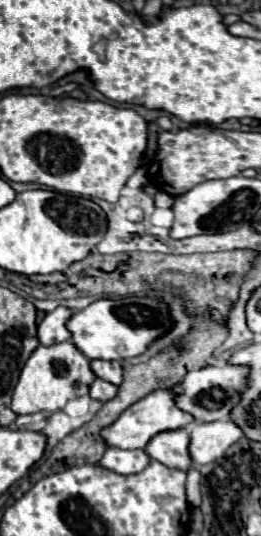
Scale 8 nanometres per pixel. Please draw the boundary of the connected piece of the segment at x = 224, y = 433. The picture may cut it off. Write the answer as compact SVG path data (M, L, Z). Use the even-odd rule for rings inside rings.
M231 419L209 423L199 421L191 433L191 457L199 465L211 463L243 437L245 437L243 429L235 425Z

